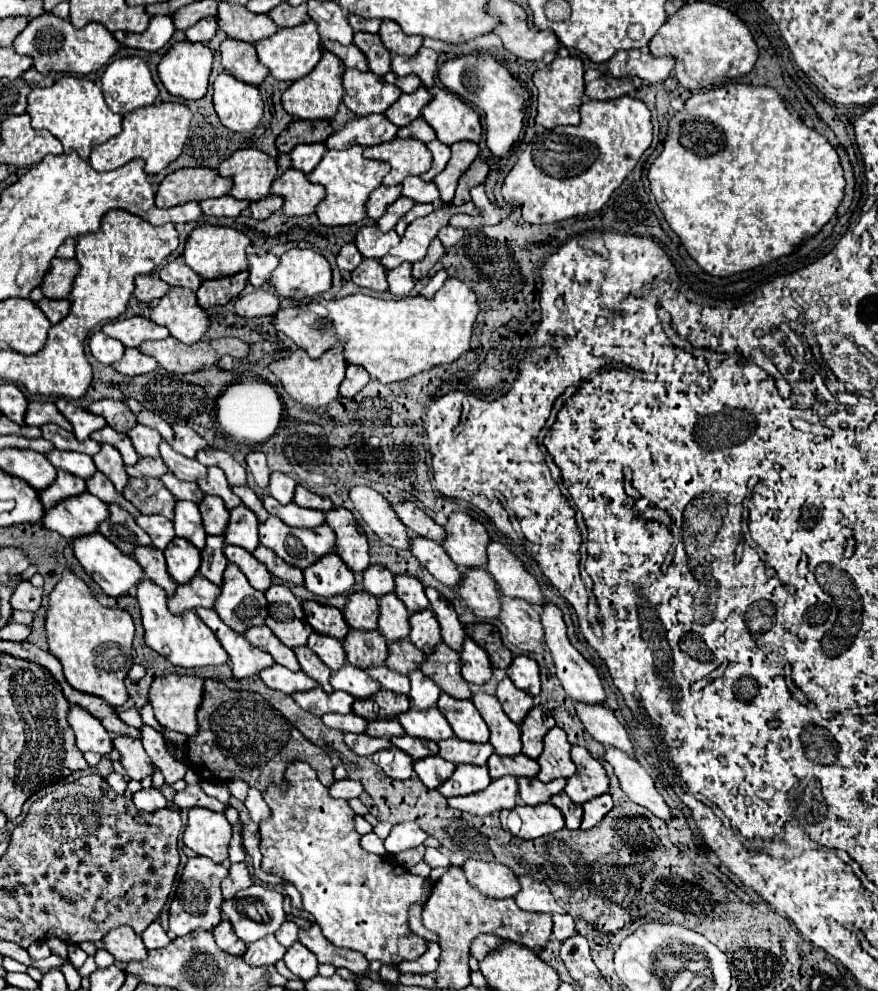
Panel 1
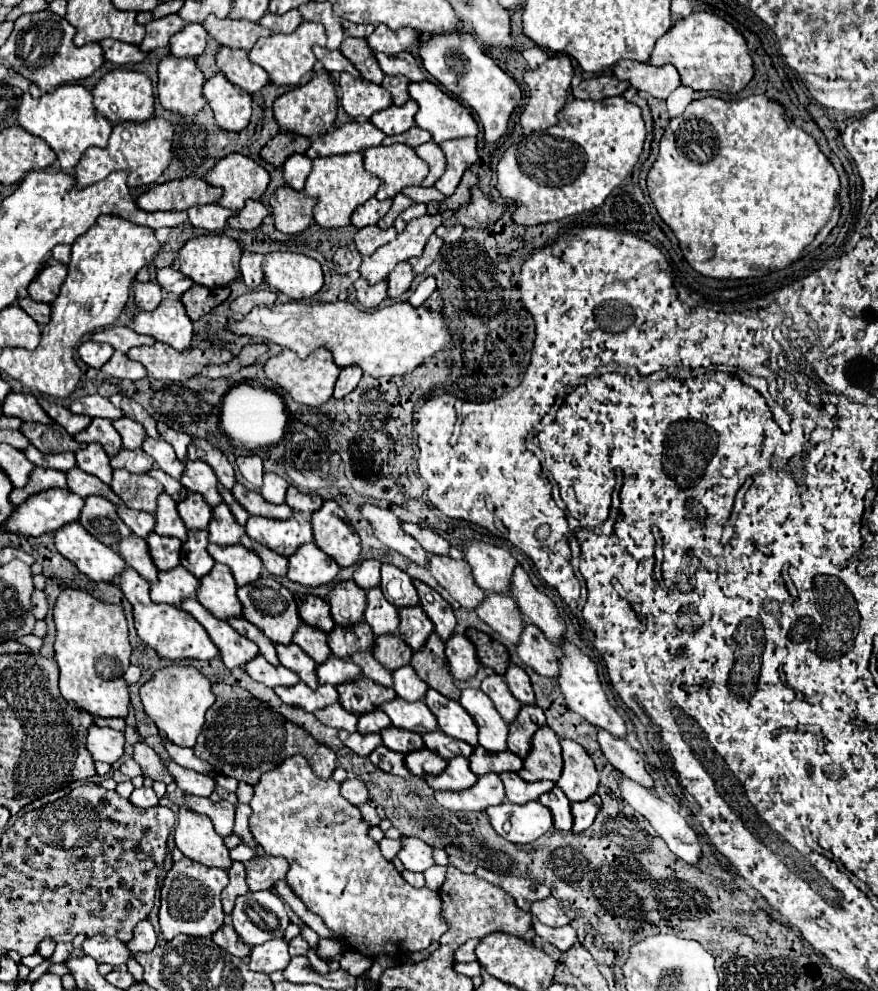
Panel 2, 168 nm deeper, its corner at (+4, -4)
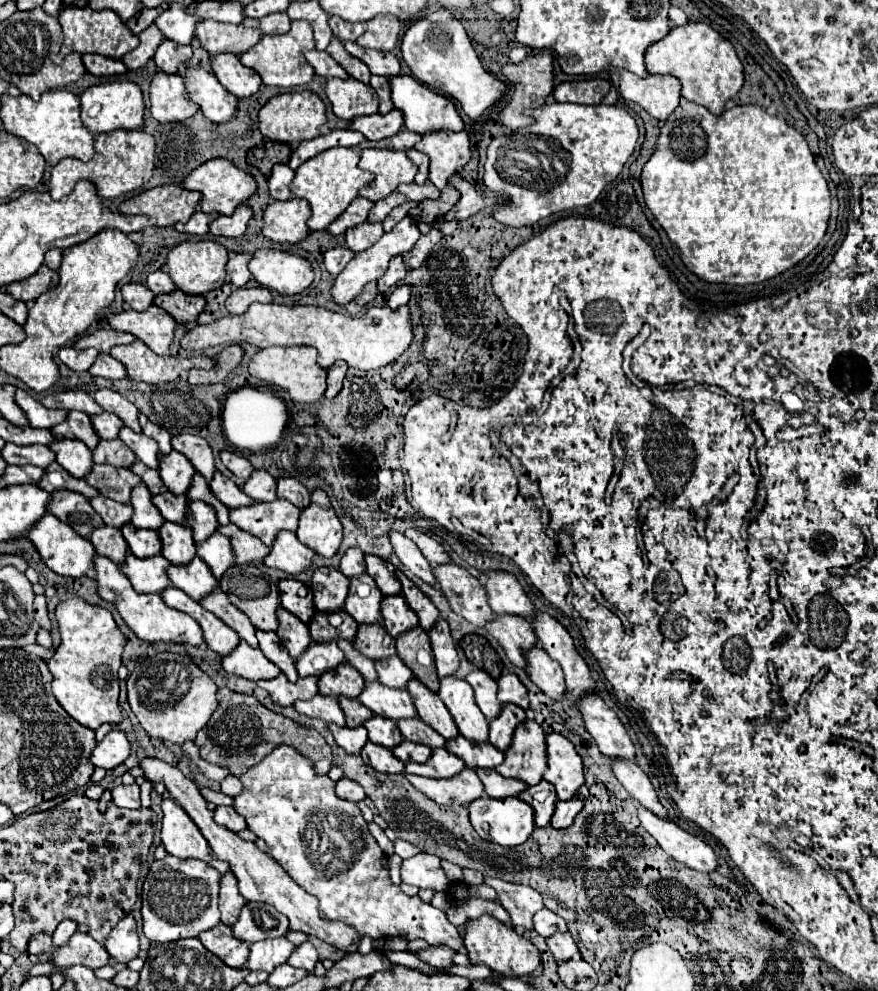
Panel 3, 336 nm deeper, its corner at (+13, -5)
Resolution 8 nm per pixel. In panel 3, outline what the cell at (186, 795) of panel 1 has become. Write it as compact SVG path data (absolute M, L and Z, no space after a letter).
M216 807L214 809L214 821L234 833L242 831L246 827L246 821L232 809L232 807Z

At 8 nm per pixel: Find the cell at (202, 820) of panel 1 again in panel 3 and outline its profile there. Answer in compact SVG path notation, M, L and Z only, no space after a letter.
M164 799L162 813L164 819L160 829L160 839L170 855L178 859L200 859L210 867L214 867L216 871L220 871L222 875L230 871L226 863L210 855L210 845L206 843L206 839L202 839L202 833L198 831L198 827L182 807L178 807L172 799Z

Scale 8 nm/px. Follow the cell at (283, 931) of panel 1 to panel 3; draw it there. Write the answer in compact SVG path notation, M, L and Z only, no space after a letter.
M308 941L298 945L294 949L294 953L288 957L288 965L302 967L302 969L308 969L308 971L314 971L316 961L318 961L318 953L316 953L316 949Z

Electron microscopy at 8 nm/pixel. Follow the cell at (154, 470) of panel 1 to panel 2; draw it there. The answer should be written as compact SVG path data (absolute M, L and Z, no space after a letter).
M121 448L119 454L115 458L111 458L113 468L125 468L125 470L131 470L133 474L149 472L153 468L153 464L155 464L155 460L149 454L145 454L141 448L139 450Z

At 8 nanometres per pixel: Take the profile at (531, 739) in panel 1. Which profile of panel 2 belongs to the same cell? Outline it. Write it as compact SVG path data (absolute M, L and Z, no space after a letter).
M523 706L517 718L509 724L507 748L515 752L519 758L525 758L531 748L531 736L537 728L545 726L545 714L537 706Z

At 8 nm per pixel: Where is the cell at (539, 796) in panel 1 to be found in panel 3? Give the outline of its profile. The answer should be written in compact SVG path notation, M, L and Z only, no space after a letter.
M478 769L478 777L484 783L484 789L490 797L494 799L504 799L504 797L516 797L520 795L528 785L518 781L518 779L506 779L502 777L496 769Z

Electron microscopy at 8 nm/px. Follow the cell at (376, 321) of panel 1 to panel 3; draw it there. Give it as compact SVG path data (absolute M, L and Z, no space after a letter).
M252 303L244 315L228 315L214 323L196 325L192 331L184 335L180 345L190 351L202 351L206 347L216 347L224 343L242 343L248 341L260 349L282 345L310 345L318 349L320 367L328 369L336 361L346 361L350 367L370 371L380 369L392 361L396 361L414 339L412 323L410 323L410 307L402 305L396 311L390 307L370 307L362 317L350 317L342 313L328 311L324 307L294 307L294 305L262 305Z

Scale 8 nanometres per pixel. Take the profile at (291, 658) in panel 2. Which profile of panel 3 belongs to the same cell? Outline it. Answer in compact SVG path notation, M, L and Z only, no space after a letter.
M256 631L258 643L260 643L260 651L274 663L280 667L280 671L290 679L290 683L298 681L298 673L296 673L296 661L288 655L288 651L282 647L280 639L276 633L266 633L266 631Z

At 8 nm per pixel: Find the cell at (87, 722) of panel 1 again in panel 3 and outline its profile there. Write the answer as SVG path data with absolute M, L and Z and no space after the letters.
M112 729L96 747L90 751L90 761L102 769L114 769L130 755L130 743L120 729Z

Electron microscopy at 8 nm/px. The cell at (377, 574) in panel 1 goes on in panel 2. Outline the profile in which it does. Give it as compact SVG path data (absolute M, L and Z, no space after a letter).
M363 560L361 566L355 570L353 574L353 580L363 588L363 590L369 590L373 586L379 584L379 568L381 564L377 560Z

